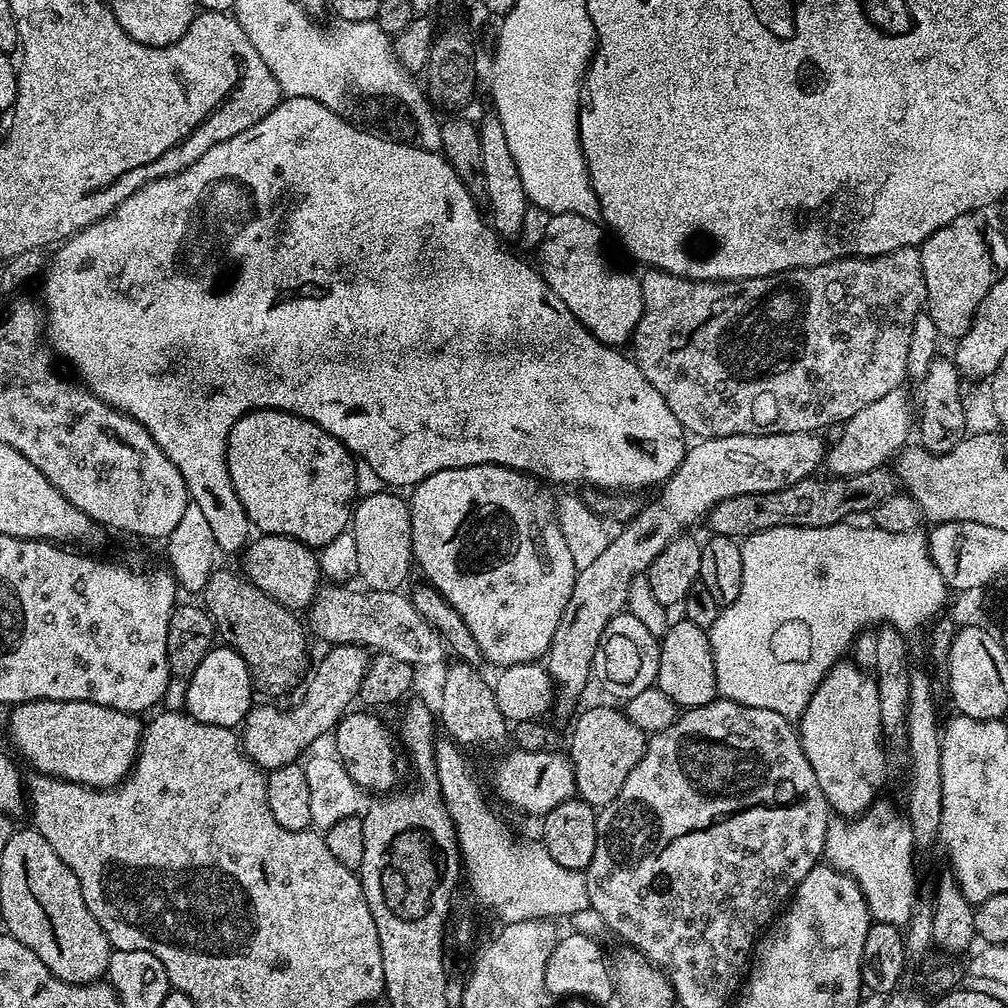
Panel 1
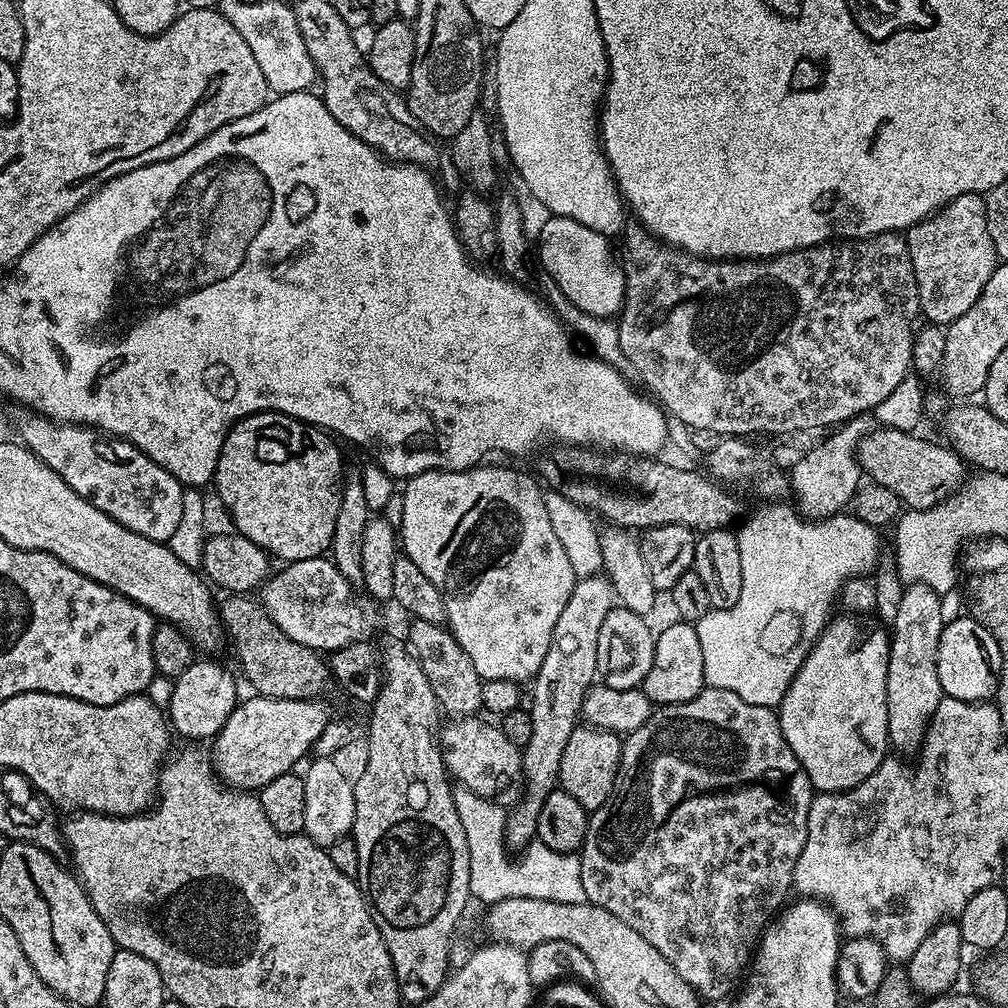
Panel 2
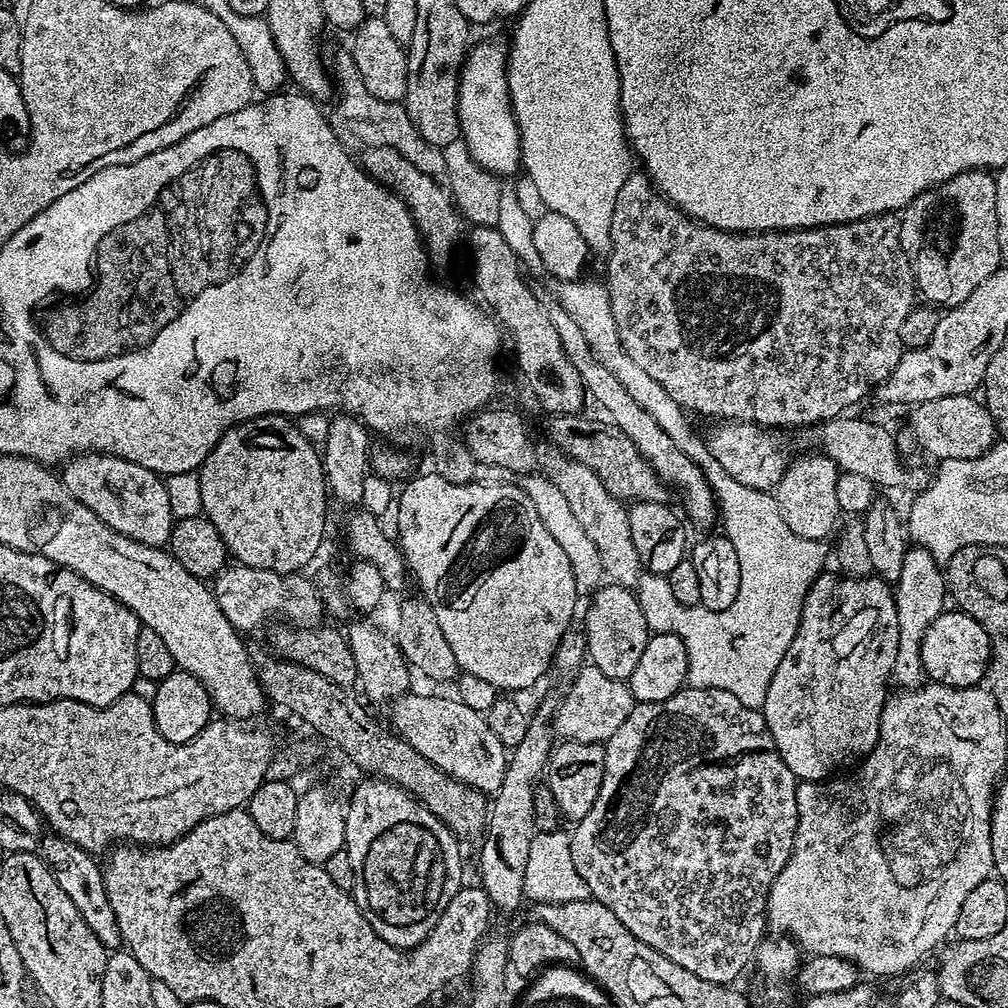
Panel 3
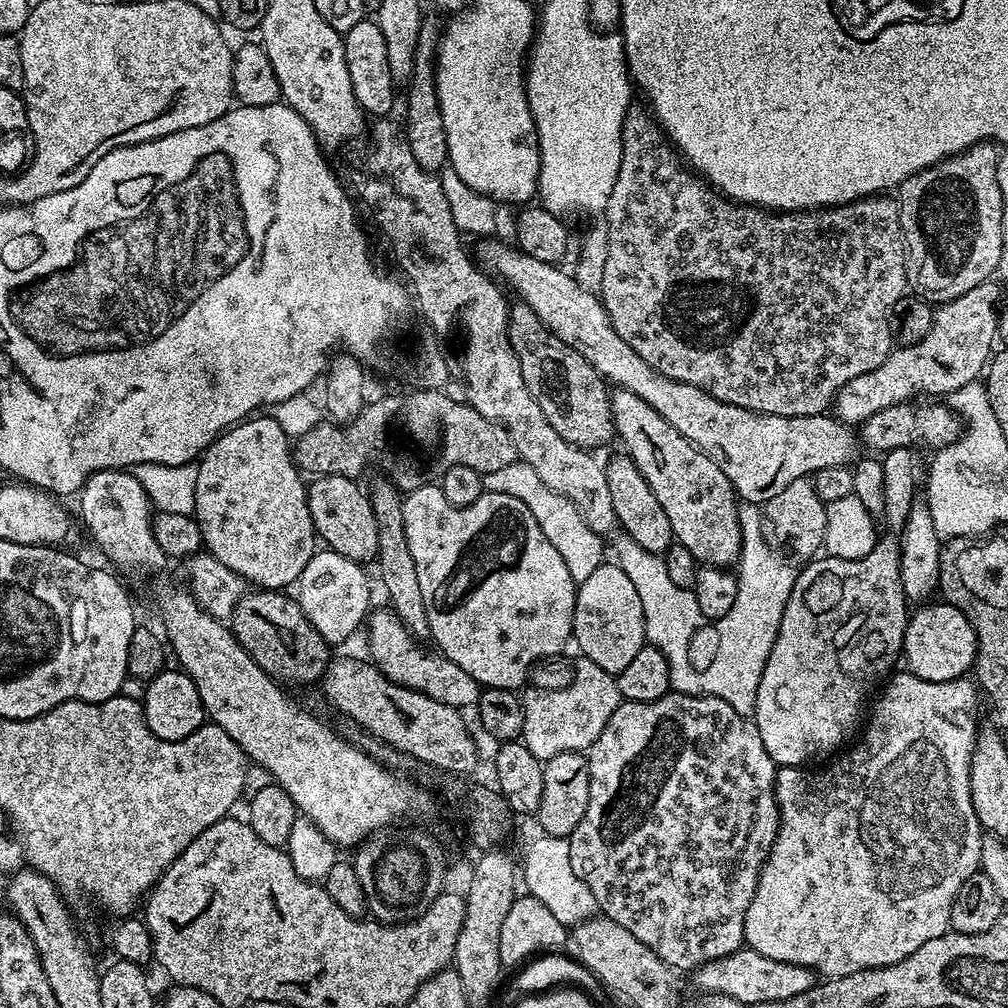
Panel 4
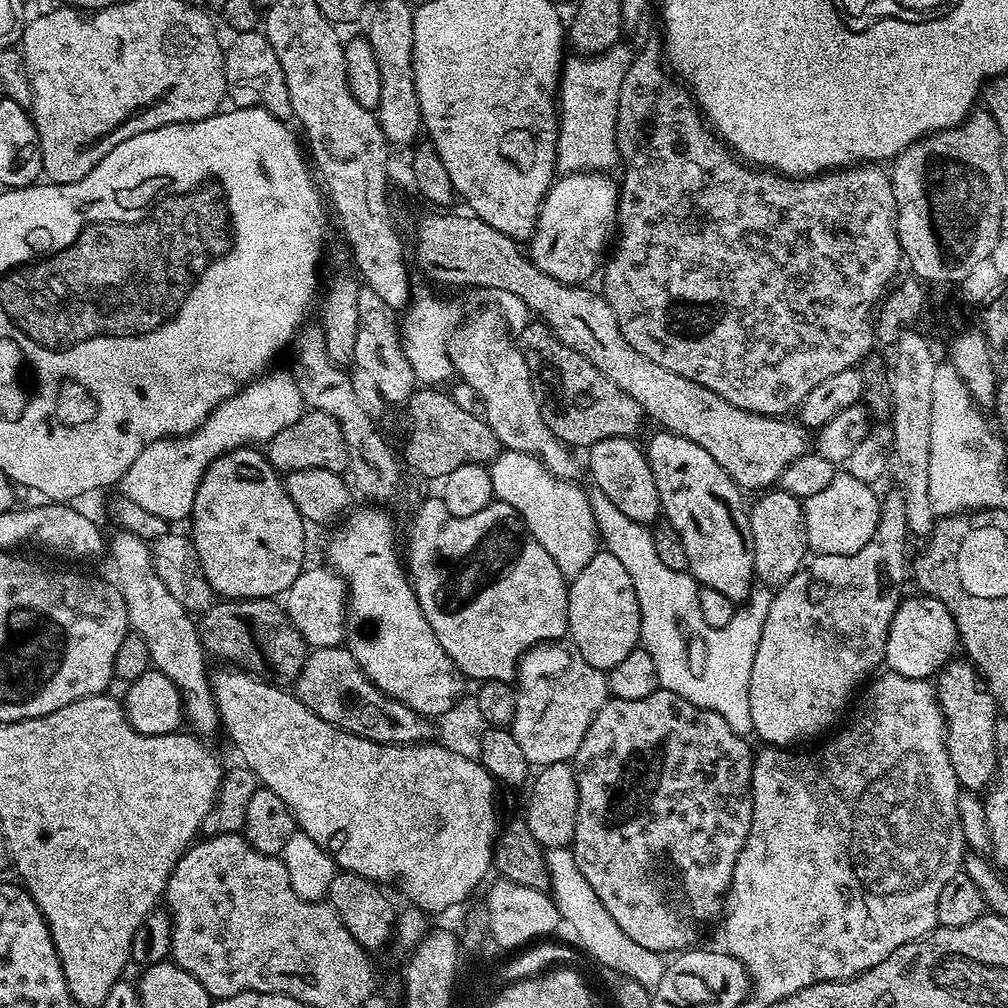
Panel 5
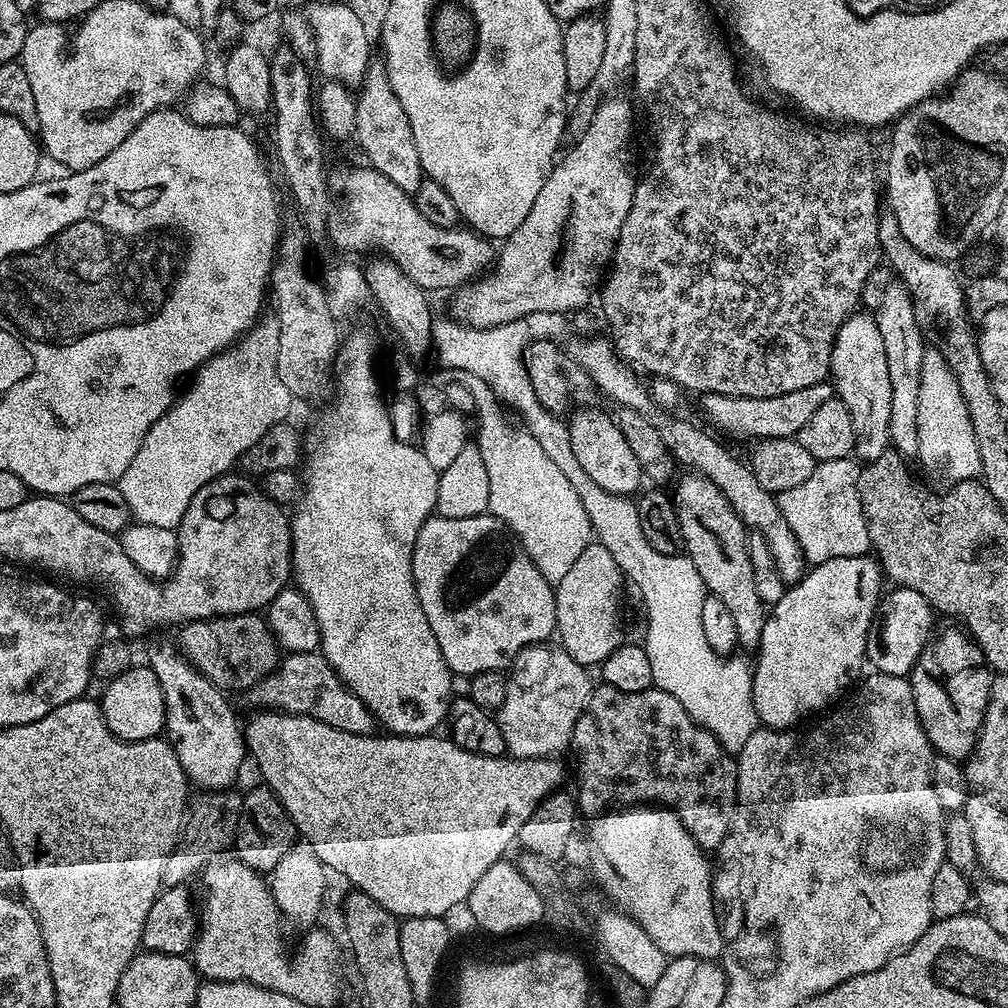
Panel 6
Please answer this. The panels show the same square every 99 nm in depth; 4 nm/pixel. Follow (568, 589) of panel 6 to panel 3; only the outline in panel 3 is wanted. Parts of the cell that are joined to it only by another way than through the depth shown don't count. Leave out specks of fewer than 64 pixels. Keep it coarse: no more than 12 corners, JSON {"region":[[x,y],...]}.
{"region":[[597,589],[582,625],[587,655],[625,681],[650,635],[631,589]]}

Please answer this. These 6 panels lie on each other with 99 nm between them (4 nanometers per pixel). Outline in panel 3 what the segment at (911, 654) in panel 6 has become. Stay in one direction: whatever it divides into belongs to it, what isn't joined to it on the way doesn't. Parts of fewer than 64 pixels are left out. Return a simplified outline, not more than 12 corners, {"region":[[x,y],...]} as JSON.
{"region":[[945,610],[923,639],[924,675],[951,688],[987,677],[990,638]]}

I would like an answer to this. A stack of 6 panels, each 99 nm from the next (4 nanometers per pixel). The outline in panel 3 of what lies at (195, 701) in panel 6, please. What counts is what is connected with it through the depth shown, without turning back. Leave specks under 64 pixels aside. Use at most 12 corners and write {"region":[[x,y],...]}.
{"region":[[106,452],[73,455],[66,490],[134,542],[172,539],[157,473]]}

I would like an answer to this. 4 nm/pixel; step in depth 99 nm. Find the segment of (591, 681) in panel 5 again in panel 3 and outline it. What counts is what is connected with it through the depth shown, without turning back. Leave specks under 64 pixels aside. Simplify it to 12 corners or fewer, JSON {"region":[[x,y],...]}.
{"region":[[591,662],[550,720],[561,741],[604,744],[632,691]]}

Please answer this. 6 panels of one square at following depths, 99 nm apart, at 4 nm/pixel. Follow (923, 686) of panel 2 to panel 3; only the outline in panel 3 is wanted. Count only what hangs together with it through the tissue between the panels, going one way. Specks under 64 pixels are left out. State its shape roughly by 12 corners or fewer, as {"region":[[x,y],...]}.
{"region":[[909,547],[894,581],[898,654],[891,683],[925,683],[923,639],[945,611],[946,572]]}

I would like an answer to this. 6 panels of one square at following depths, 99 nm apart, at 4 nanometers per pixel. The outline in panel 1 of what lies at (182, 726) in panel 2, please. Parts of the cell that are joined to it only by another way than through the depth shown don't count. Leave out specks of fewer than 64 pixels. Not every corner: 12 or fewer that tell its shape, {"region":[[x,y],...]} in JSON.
{"region":[[213,646],[187,677],[183,711],[239,729],[254,707],[246,662]]}

